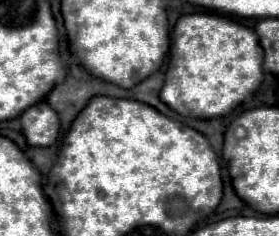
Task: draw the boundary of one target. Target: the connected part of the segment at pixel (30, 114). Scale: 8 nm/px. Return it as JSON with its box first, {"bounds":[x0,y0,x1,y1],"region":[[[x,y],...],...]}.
{"bounds":[21,103,59,145],"region":[[[37,103],[21,115],[21,127],[29,145],[53,145],[59,133],[59,115],[45,103]]]}

